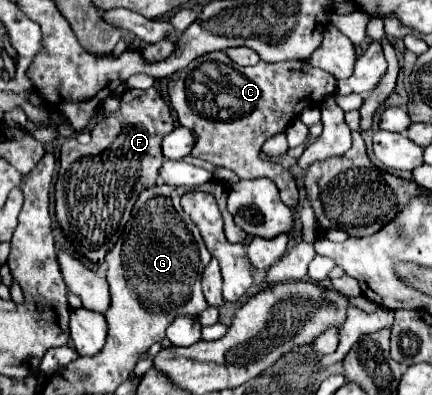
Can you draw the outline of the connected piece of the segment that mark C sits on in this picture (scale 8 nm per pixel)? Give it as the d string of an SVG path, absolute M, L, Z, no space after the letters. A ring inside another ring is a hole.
M208 52L176 72L170 78L168 92L178 124L196 134L190 154L216 166L230 168L246 180L260 176L270 178L278 186L282 202L296 210L304 222L302 240L314 242L318 238L318 226L312 208L302 208L298 204L298 188L292 174L284 166L264 160L260 148L274 134L286 132L304 106L320 106L332 96L336 92L336 82L332 74L304 60L286 60L278 64L260 60L256 66L238 66L226 52Z

